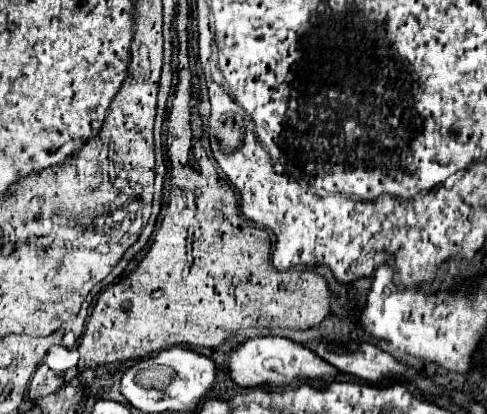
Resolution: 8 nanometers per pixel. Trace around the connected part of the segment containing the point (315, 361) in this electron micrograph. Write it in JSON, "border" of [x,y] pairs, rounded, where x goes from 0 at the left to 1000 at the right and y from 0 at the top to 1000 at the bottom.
{"border":[[[544,812],[544,816],[499,826],[470,860],[466,899],[499,937],[536,937],[536,932],[577,937],[577,932],[598,932],[610,913],[647,918],[647,913],[663,913],[667,903],[680,903],[680,908],[700,903],[676,874],[663,874],[663,865],[655,865],[647,850],[573,812]]]}

